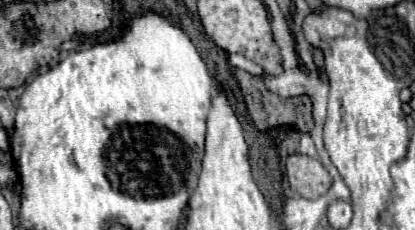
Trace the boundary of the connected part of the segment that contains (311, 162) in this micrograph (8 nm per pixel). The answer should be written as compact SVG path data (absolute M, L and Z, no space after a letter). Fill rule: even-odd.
M292 154L286 160L286 178L292 192L304 198L318 198L332 186L332 176L326 168L310 156Z

